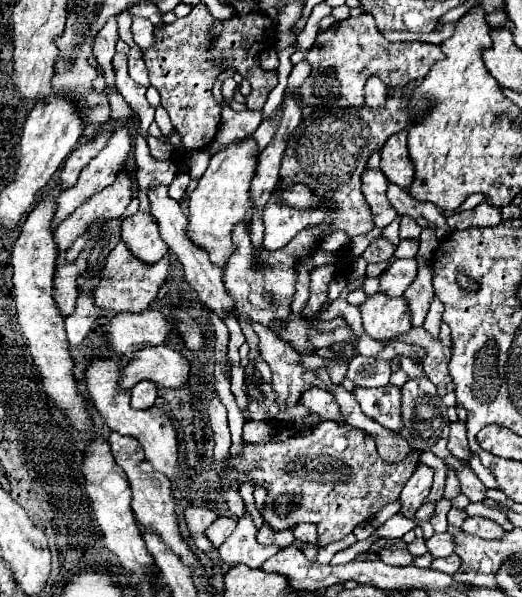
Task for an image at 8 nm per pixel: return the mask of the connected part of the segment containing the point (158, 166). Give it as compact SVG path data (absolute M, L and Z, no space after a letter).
M135 132L135 144L133 144L133 154L137 160L137 196L139 196L139 211L150 214L150 203L147 199L147 192L153 188L153 184L165 184L169 186L175 172L177 164L173 160L155 160L149 154L149 146L143 140L141 132Z

